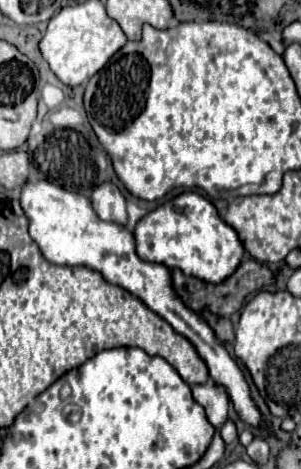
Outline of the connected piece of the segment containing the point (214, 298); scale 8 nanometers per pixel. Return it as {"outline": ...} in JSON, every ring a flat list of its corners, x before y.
{"outline":[[245,257,243,263,239,265,239,269,227,281,223,281,219,285,211,285,211,283,195,279,195,277,187,277,179,269,175,269,171,273,173,273,173,287,179,293,179,297,185,301,187,307,191,307,193,311,203,311,203,307,209,307,213,313,223,315,223,317,229,317,235,311,239,311,243,307,243,299,249,293,259,291,259,289,273,283,273,273,267,269,267,265,263,265,263,263,259,263,259,261,251,259,251,257]]}

